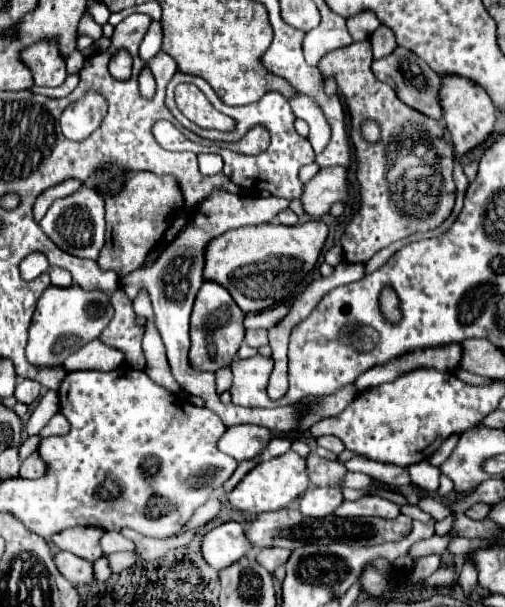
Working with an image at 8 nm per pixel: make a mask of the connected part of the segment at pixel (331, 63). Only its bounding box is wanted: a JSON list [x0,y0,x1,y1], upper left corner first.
[318,40,456,263]

